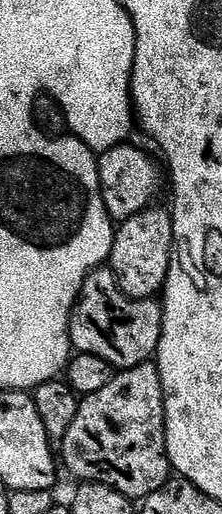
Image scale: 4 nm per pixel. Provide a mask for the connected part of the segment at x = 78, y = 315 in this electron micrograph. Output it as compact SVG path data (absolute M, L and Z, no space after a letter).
M100 267L85 279L79 300L71 312L72 350L75 353L97 355L115 371L148 364L158 354L163 326L163 307L155 299L135 301L129 309L126 297L125 311L121 315L122 293L114 271L109 267Z

